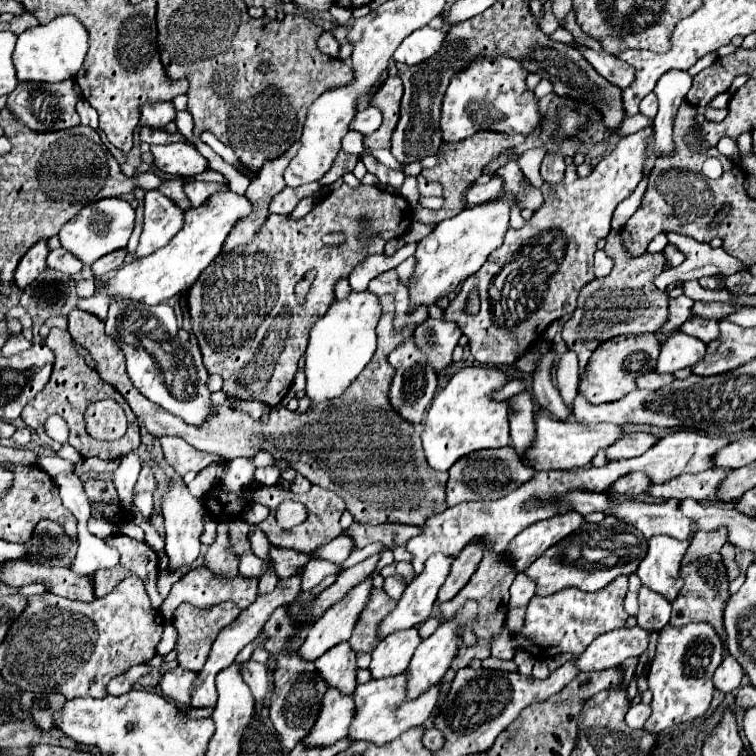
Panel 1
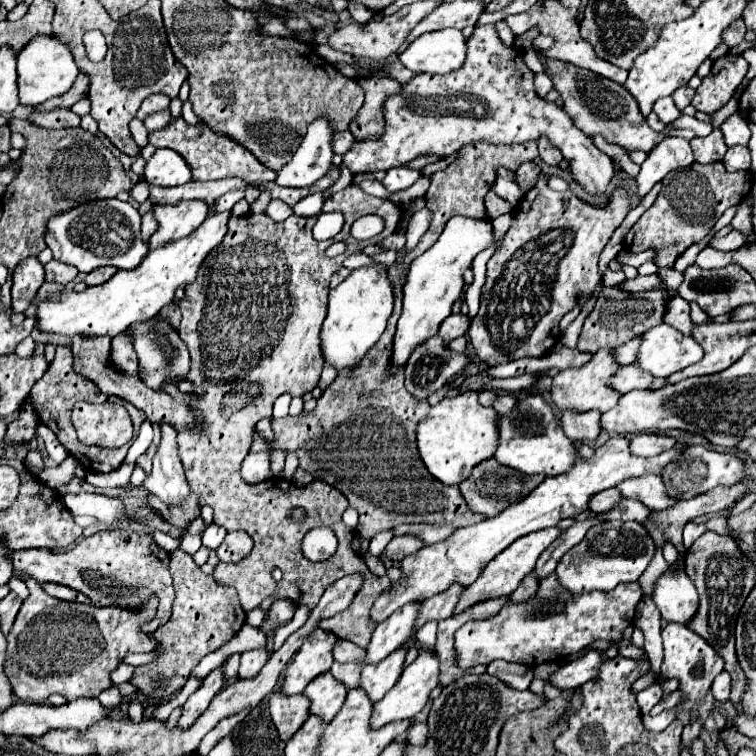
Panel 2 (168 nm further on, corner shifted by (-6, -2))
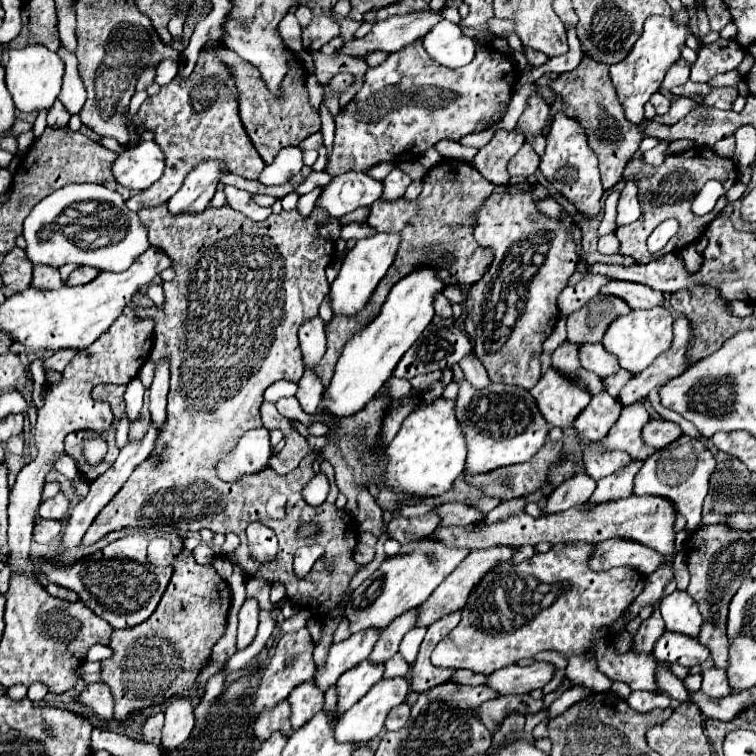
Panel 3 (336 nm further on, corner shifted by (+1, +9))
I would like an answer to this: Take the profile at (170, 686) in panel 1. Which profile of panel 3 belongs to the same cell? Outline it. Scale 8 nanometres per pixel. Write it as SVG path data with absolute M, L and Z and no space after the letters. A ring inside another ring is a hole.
M159 712L151 715L145 722L142 728L142 735L144 740L156 745L160 745L161 731L164 726L164 713Z

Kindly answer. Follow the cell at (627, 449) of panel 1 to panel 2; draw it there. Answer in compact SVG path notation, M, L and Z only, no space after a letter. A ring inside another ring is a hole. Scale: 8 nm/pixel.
M639 433L639 435L633 435L631 441L629 441L629 449L633 451L633 455L637 457L653 457L653 455L659 455L661 451L667 451L675 445L677 441L673 437L667 437L667 435L647 435L647 433Z

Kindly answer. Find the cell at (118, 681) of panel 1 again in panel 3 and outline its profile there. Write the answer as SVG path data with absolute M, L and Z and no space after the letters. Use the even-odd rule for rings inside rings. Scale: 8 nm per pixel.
M96 682L96 684L88 684L80 694L78 694L78 702L82 702L86 708L90 708L92 714L96 714L98 720L102 722L112 722L112 712L114 712L114 702L112 702L112 694L106 688L106 684Z

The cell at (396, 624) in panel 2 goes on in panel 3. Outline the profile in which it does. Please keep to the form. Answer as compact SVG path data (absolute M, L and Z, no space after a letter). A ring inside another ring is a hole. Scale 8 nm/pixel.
M366 630L350 636L348 640L334 642L330 646L330 652L326 656L326 662L322 666L316 666L314 684L322 692L326 692L330 686L336 684L336 680L350 668L358 666L362 660L366 660L374 648L374 642L378 640L380 632Z

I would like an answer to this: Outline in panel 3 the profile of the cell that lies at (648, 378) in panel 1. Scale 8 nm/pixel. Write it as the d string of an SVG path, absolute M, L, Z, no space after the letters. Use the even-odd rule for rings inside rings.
M580 344L578 356L580 356L580 366L584 370L598 374L600 378L606 378L620 370L618 360L614 360L614 356L606 352L602 344Z

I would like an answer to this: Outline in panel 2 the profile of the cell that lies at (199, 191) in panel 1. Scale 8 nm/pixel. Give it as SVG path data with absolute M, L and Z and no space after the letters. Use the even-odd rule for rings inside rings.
M233 189L233 191L229 191L229 193L221 195L221 199L217 199L217 201L215 201L215 211L217 211L217 213L229 211L229 209L239 201L239 199L243 199L243 191Z

